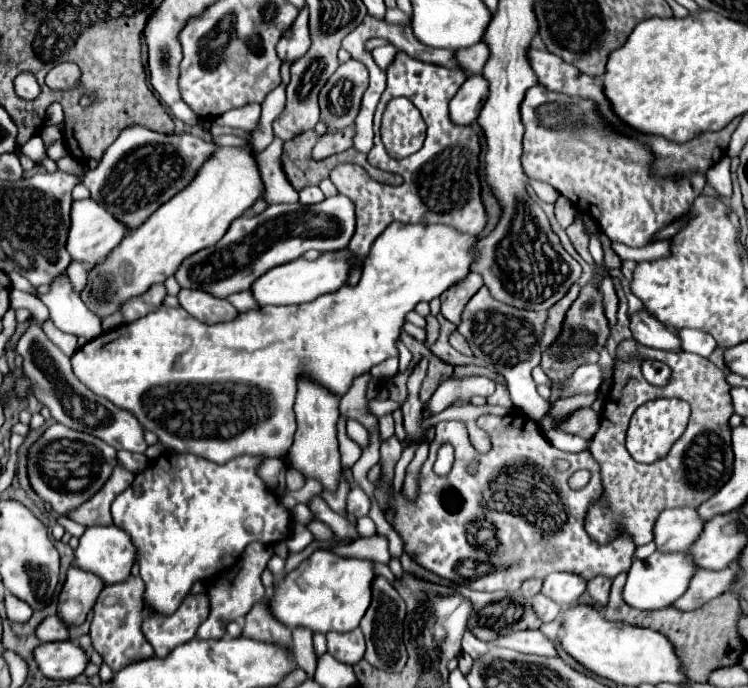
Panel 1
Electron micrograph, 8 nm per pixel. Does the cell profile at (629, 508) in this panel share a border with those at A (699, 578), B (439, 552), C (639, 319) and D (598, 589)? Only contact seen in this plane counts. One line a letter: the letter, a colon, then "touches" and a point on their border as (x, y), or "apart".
A: apart
B: touches (592, 501)
C: touches (654, 347)
D: apart

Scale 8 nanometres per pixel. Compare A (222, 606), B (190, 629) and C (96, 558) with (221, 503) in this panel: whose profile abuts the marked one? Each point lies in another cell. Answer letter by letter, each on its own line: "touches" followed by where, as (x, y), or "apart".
A: touches (249, 544)
B: touches (167, 615)
C: touches (129, 537)

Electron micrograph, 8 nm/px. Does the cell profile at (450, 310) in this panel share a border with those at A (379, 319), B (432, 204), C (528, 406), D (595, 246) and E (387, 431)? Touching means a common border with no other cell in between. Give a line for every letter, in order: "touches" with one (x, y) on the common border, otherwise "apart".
A: touches (456, 282)
B: apart
C: touches (467, 302)
D: apart
E: apart

